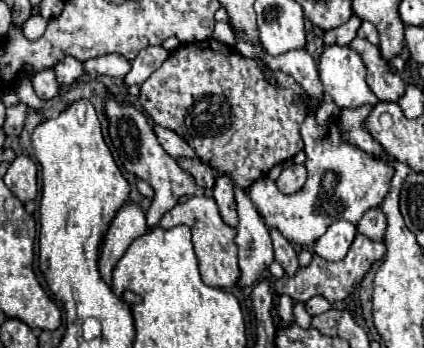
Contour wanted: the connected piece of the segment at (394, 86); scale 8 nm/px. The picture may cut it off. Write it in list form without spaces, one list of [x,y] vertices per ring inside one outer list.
[[[354,38],[348,44],[354,52],[360,54],[360,58],[366,64],[368,76],[366,82],[372,88],[372,92],[382,100],[382,102],[398,102],[400,96],[404,94],[406,84],[402,82],[402,78],[388,68],[388,64],[382,60],[380,56],[380,48],[370,44],[364,38]]]

